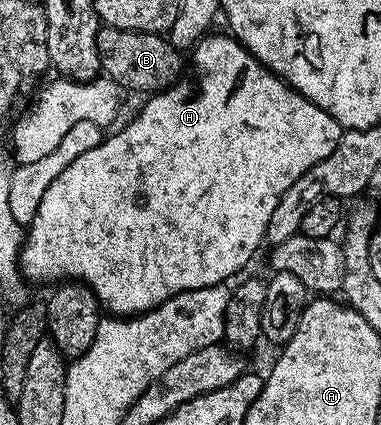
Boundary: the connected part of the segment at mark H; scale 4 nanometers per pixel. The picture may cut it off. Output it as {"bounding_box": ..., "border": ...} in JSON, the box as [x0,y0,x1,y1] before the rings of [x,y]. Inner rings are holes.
{"bounding_box":[19,34,343,318],"border":[[[206,34],[193,45],[191,55],[193,55],[193,72],[197,76],[193,76],[190,80],[186,78],[178,79],[176,84],[165,89],[164,92],[155,92],[148,97],[149,100],[141,108],[141,113],[130,122],[126,128],[118,130],[114,136],[106,135],[99,146],[95,146],[95,150],[87,150],[87,154],[83,154],[80,158],[75,158],[75,162],[71,162],[71,166],[67,166],[67,170],[63,170],[63,174],[59,174],[59,178],[55,178],[55,182],[51,182],[51,186],[47,186],[47,194],[43,194],[43,202],[39,202],[39,210],[35,210],[35,218],[27,226],[27,231],[23,236],[21,245],[21,254],[19,257],[19,267],[21,275],[26,281],[34,280],[37,284],[45,284],[48,280],[52,282],[65,282],[70,278],[76,278],[80,283],[87,285],[97,298],[97,303],[101,305],[106,313],[112,314],[117,318],[132,318],[140,316],[141,313],[149,311],[150,308],[157,308],[163,302],[167,302],[171,298],[175,298],[184,292],[191,290],[199,290],[207,286],[215,286],[216,284],[224,284],[236,272],[241,272],[253,260],[253,255],[260,250],[261,244],[266,243],[265,231],[267,230],[267,222],[271,222],[271,213],[275,210],[275,206],[279,206],[279,198],[283,198],[283,194],[291,187],[301,175],[304,174],[311,166],[315,166],[319,162],[323,162],[323,158],[327,158],[331,154],[331,150],[335,150],[335,146],[339,142],[343,131],[341,124],[335,122],[335,118],[331,118],[331,114],[327,114],[319,106],[315,106],[305,96],[301,96],[291,85],[285,83],[280,76],[277,76],[271,69],[265,68],[259,63],[246,48],[238,40],[233,39],[232,35],[213,36],[214,34]]]}

